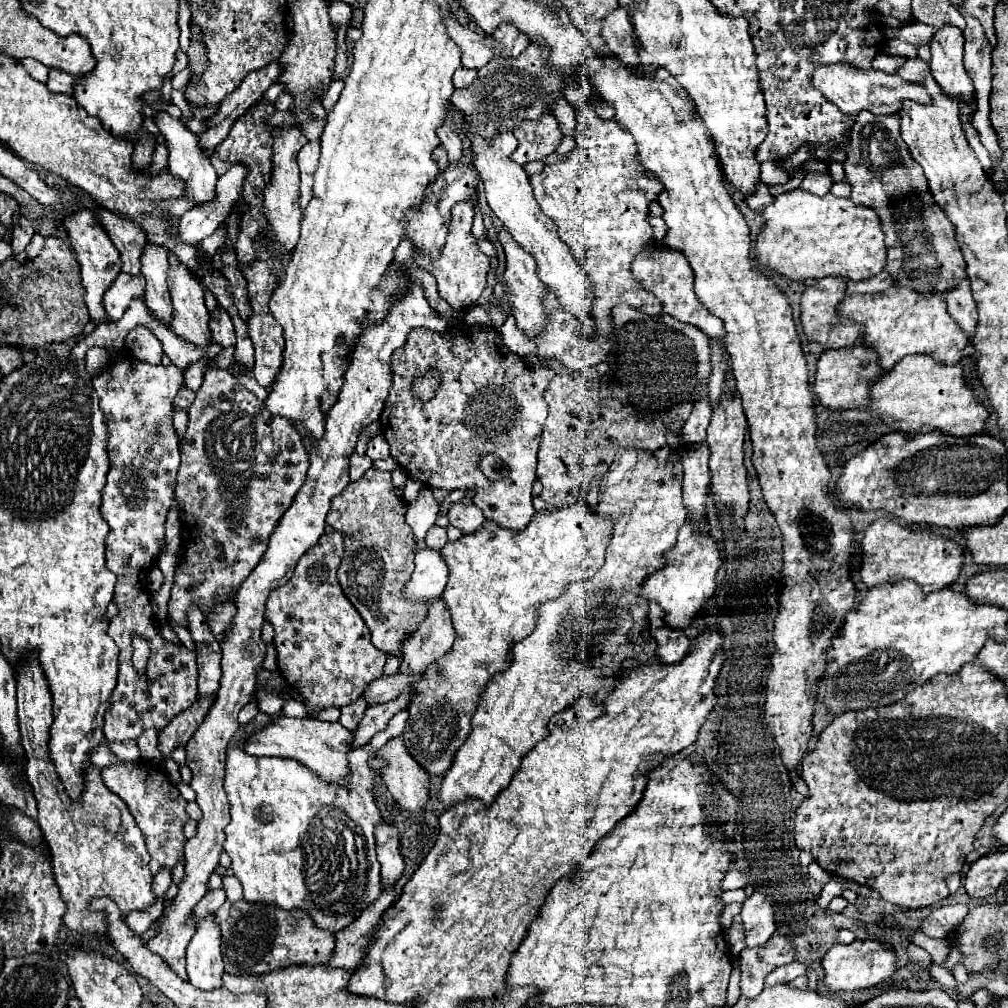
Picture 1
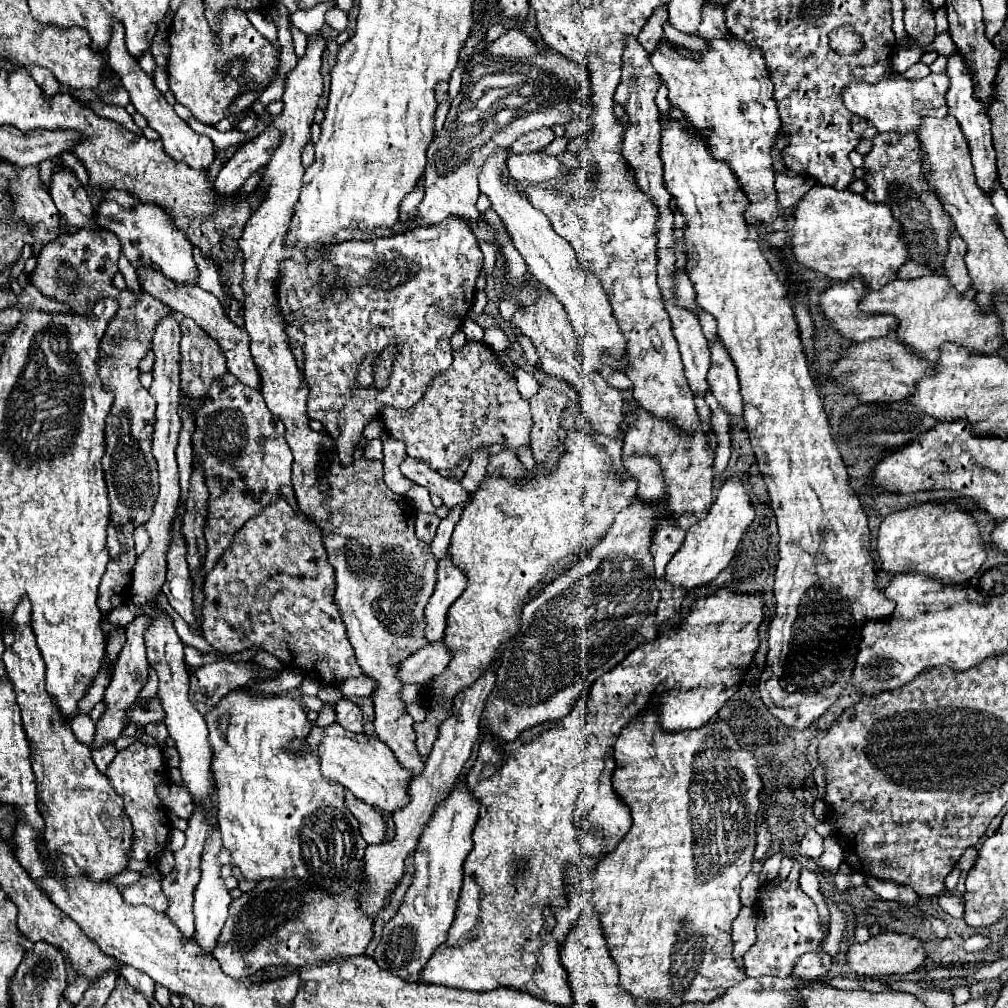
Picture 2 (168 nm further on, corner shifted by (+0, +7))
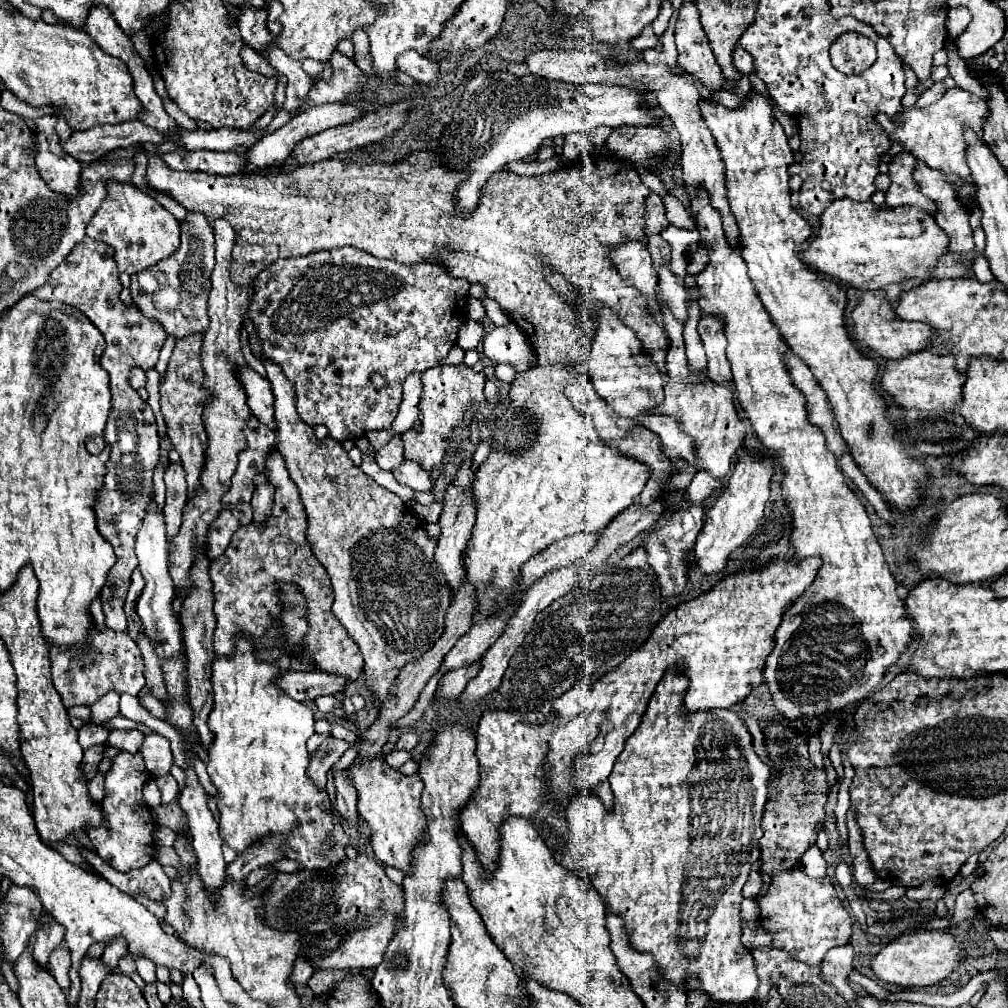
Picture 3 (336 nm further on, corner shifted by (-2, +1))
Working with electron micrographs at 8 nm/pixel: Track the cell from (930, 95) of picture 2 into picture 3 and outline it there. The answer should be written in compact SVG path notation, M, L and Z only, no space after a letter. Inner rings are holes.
M959 87L947 89L947 93L933 105L917 109L915 105L905 109L905 115L901 121L893 123L887 115L877 115L877 123L889 131L889 137L893 141L901 141L905 145L905 151L915 155L917 159L925 159L925 163L933 169L939 169L941 173L953 173L961 179L969 177L969 167L965 161L967 143L963 139L965 127L975 131L979 139L983 139L983 125L989 115L989 107L985 101L977 99L977 95L971 95L967 91L961 91Z

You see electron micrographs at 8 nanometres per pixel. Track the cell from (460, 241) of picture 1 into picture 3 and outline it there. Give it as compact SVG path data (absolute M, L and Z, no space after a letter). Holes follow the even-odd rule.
M337 247L337 249L327 249L327 251L317 251L305 257L289 257L289 259L277 259L275 263L271 263L267 269L263 269L257 279L253 281L253 303L247 311L247 319L253 323L255 327L255 337L261 341L261 351L255 353L257 359L269 359L273 363L277 363L283 371L283 375L293 383L295 389L295 407L299 417L309 425L325 425L329 429L329 437L333 437L335 441L347 441L347 439L359 439L363 437L367 431L373 429L391 429L391 423L399 411L399 403L401 403L401 389L403 389L403 381L409 373L423 373L433 365L439 365L439 359L443 359L449 349L455 345L457 339L457 329L461 323L465 323L467 319L467 291L469 291L469 283L465 283L465 279L449 279L449 275L445 275L445 271L441 271L441 267L433 265L433 263L417 263L417 267L405 267L405 265L397 265L393 261L385 261L385 259L377 259L361 249L355 247ZM379 373L381 377L385 377L387 385L383 389L377 389L371 381L371 375Z

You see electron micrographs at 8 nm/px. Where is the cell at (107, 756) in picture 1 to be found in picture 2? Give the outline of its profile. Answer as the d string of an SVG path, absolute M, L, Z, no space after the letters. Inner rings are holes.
M89 713L75 717L75 719L71 721L71 729L73 729L75 737L77 737L83 745L87 745L87 747L93 745L93 739L95 739L95 723L91 721L91 715L89 715Z

